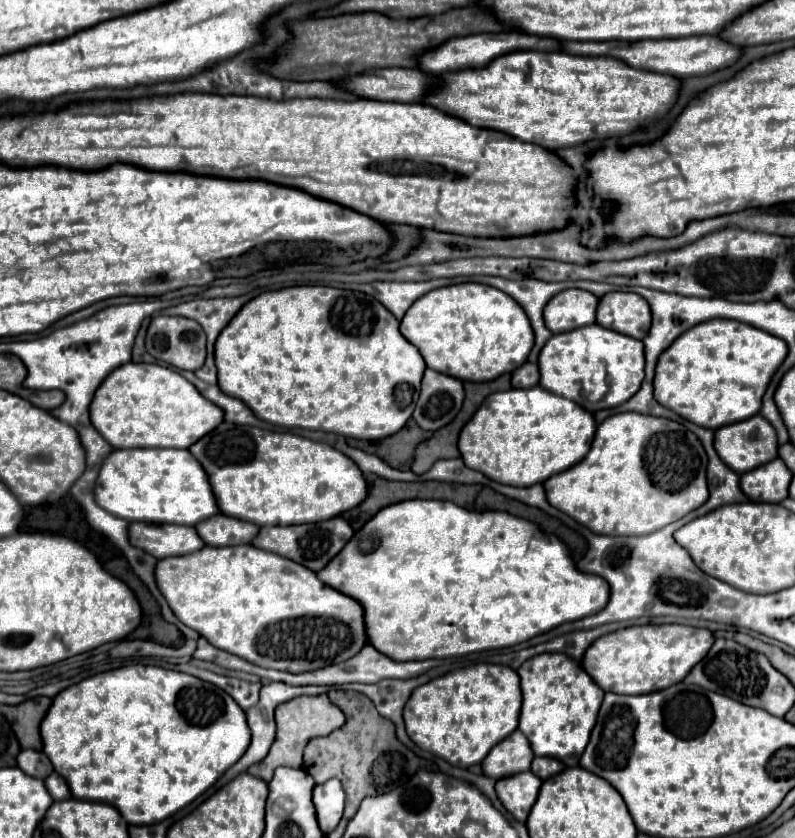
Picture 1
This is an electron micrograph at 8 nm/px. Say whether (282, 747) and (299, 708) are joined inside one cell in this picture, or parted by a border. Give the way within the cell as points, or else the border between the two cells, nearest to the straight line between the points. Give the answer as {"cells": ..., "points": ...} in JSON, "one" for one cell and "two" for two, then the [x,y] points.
{"cells":"one","points":[[295,729]]}

